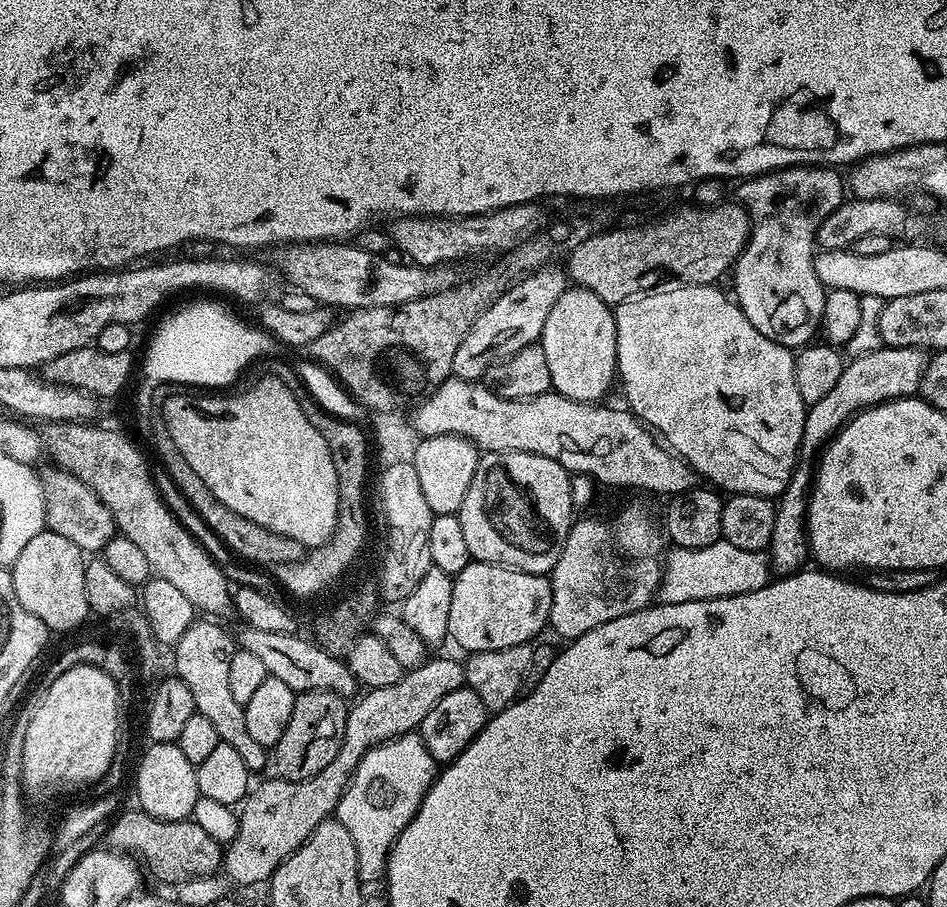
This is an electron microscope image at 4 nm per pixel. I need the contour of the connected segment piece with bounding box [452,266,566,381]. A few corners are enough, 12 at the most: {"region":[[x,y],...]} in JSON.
{"region":[[563,267],[515,281],[470,326],[452,376],[537,343],[566,287]]}

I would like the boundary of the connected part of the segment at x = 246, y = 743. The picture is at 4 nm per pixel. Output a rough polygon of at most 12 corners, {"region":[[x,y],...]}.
{"region":[[196,618],[174,645],[175,675],[249,773],[270,752],[230,695],[237,641]]}

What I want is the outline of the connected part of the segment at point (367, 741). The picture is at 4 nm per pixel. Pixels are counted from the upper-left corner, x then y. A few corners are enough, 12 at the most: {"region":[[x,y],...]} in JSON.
{"region":[[432,659],[349,707],[334,762],[244,797],[222,856],[263,885],[335,813],[375,744],[417,731],[464,685]]}

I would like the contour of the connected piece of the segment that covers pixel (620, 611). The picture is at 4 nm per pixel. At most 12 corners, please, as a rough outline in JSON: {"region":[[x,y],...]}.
{"region":[[644,504],[577,519],[550,573],[571,642],[649,607],[666,552]]}

